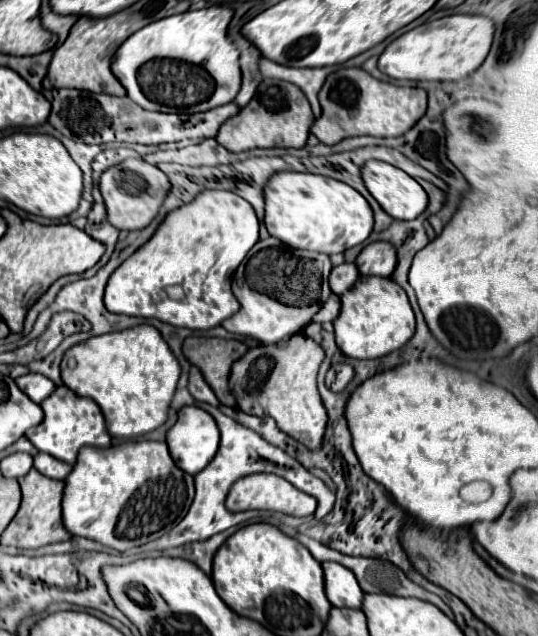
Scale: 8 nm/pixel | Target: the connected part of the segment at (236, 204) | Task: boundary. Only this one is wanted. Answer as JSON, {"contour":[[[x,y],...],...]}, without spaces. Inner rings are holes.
{"contour":[[[227,190],[199,192],[189,204],[183,204],[181,208],[169,212],[169,216],[157,228],[155,236],[113,272],[105,288],[107,308],[109,312],[117,312],[117,314],[157,318],[177,328],[191,328],[191,330],[215,328],[223,320],[239,312],[239,302],[231,292],[231,278],[237,266],[247,256],[247,252],[257,244],[257,240],[259,240],[257,216],[249,202]],[[175,284],[179,284],[185,290],[183,300],[173,300],[167,296],[165,288]]]}

